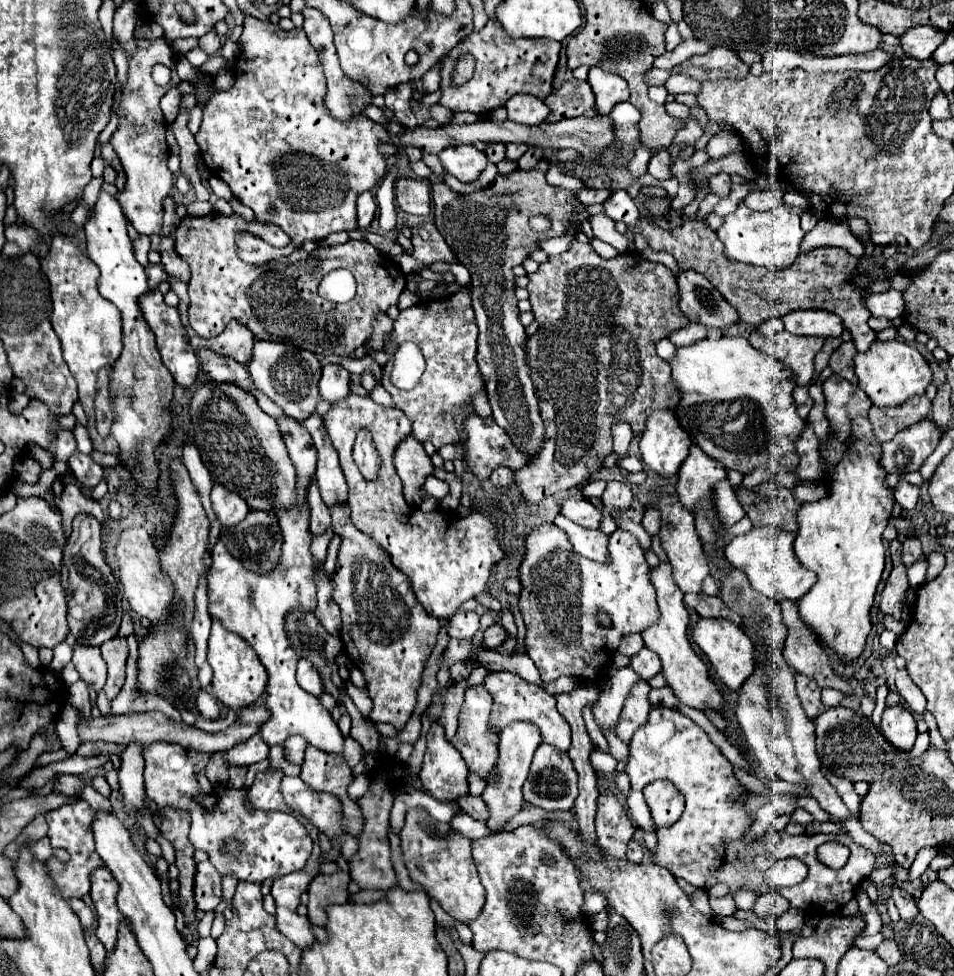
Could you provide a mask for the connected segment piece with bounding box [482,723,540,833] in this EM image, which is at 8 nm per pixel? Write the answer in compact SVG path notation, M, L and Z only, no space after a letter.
M512 723L500 733L500 743L498 743L498 761L492 769L492 775L486 779L486 789L482 793L484 803L488 805L490 817L484 821L490 833L498 833L506 827L506 823L518 815L524 807L522 799L522 783L528 775L528 767L532 761L534 751L540 745L540 731L530 725L530 723Z

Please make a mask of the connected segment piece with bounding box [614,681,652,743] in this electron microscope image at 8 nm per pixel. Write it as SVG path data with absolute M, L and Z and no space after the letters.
M638 681L632 687L630 695L626 697L624 709L622 709L620 719L614 727L616 737L620 737L624 743L630 743L634 731L638 727L642 727L642 723L646 723L646 719L648 719L648 711L652 707L648 701L648 691L650 691L650 685L644 681Z

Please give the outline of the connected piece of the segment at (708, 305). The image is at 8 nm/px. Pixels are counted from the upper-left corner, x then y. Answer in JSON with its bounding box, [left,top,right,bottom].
[678,271,738,329]

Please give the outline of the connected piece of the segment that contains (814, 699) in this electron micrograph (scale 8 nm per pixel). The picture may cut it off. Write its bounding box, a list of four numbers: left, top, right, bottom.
[796,675,822,719]

